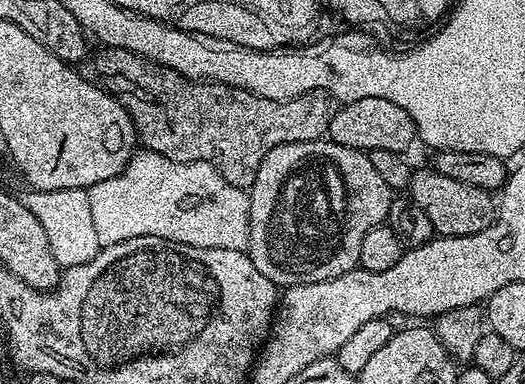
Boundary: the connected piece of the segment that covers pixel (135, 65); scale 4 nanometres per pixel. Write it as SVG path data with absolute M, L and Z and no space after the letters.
M105 47L97 50L99 53L91 52L86 60L81 62L80 72L84 79L88 79L93 85L98 85L108 95L112 95L125 109L132 119L134 131L137 140L141 142L145 148L151 149L153 153L164 155L173 161L203 161L208 163L220 175L224 175L224 179L228 179L228 183L232 183L232 187L240 187L249 190L252 182L256 179L256 171L260 167L260 163L264 159L264 155L268 155L268 151L272 151L272 147L283 145L284 143L296 143L297 141L321 141L329 134L330 124L332 123L332 115L336 115L340 102L330 93L325 93L323 89L316 91L308 91L304 95L300 95L296 99L288 99L287 101L277 101L276 99L264 99L255 93L249 93L243 89L236 87L228 87L221 85L215 81L192 81L190 78L180 75L176 71L172 71L168 67L164 67L160 63L152 63L148 59L144 59L140 55L136 55L132 51L124 51L123 49L108 49Z

